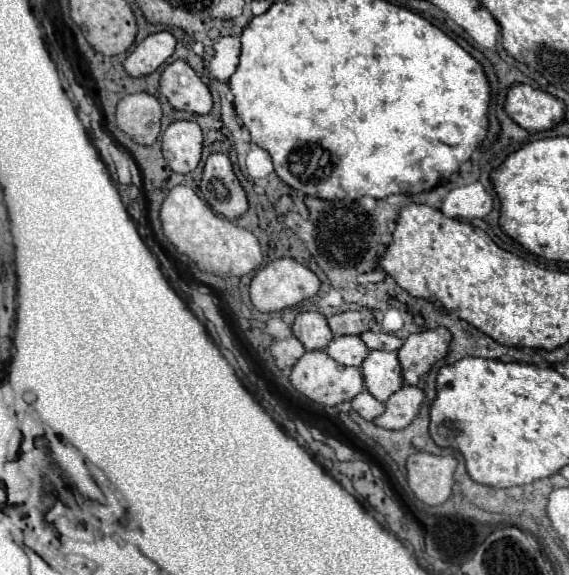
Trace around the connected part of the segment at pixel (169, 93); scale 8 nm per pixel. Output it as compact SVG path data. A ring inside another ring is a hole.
M173 61L161 73L161 93L171 107L189 111L193 115L207 115L213 107L213 97L207 85L185 61Z

